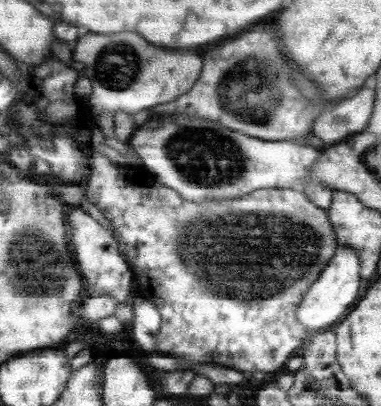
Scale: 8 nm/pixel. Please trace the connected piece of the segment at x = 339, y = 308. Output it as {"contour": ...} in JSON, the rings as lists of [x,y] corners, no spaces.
{"contour":[[[339,247],[336,255],[330,260],[328,267],[321,274],[321,279],[316,282],[307,293],[305,300],[299,307],[299,320],[312,332],[326,330],[334,323],[340,323],[349,315],[350,311],[358,304],[360,300],[360,283],[362,283],[362,260],[360,254],[356,253],[350,247]]]}

